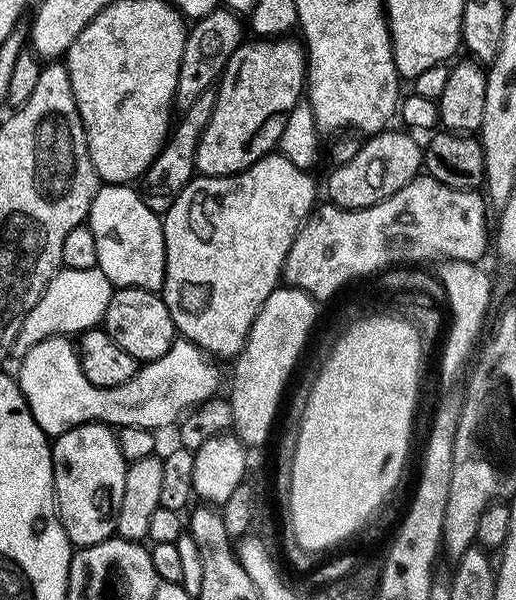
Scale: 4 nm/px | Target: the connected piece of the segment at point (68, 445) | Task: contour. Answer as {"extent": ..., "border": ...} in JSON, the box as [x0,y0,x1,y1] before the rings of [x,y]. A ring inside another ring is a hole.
{"extent":[53,423,127,548],"border":[[[89,423],[57,436],[53,440],[54,453],[54,497],[58,504],[58,515],[75,548],[100,545],[115,538],[120,517],[120,504],[124,502],[124,481],[127,461],[118,444],[117,434],[105,423]]]}

